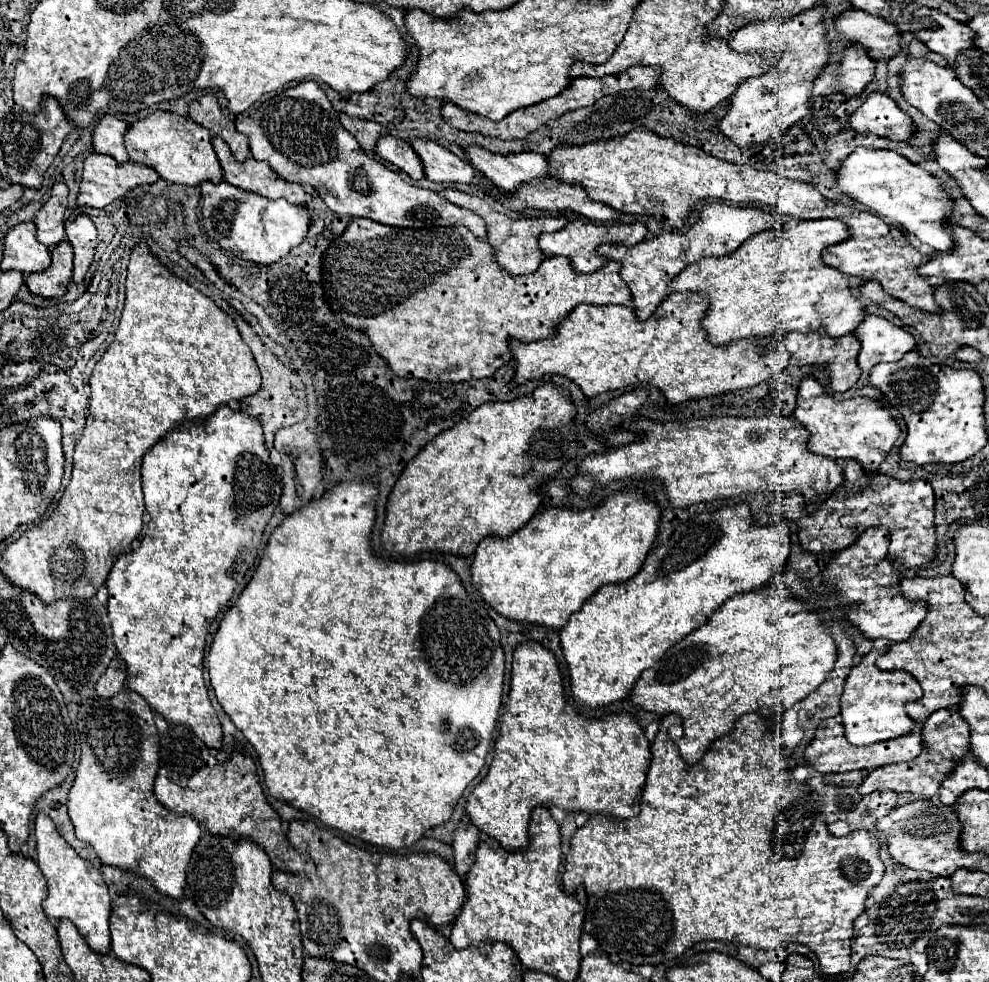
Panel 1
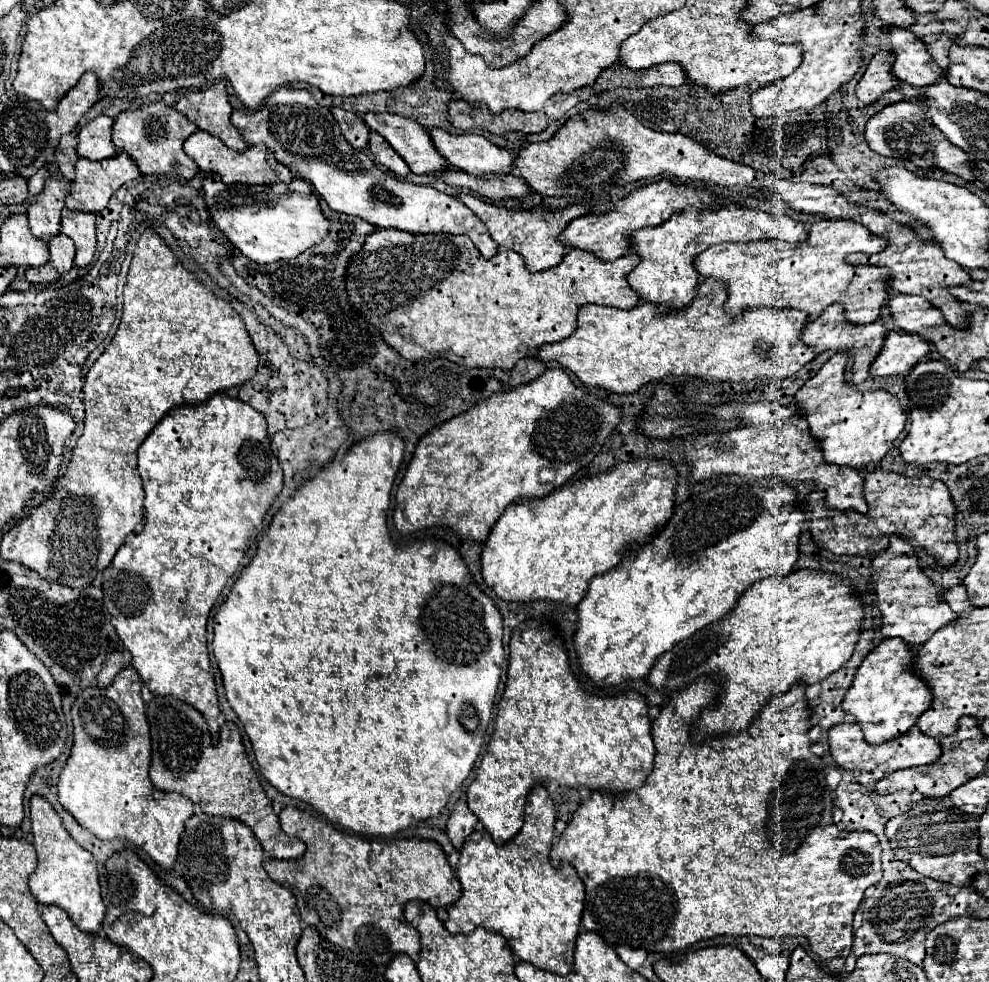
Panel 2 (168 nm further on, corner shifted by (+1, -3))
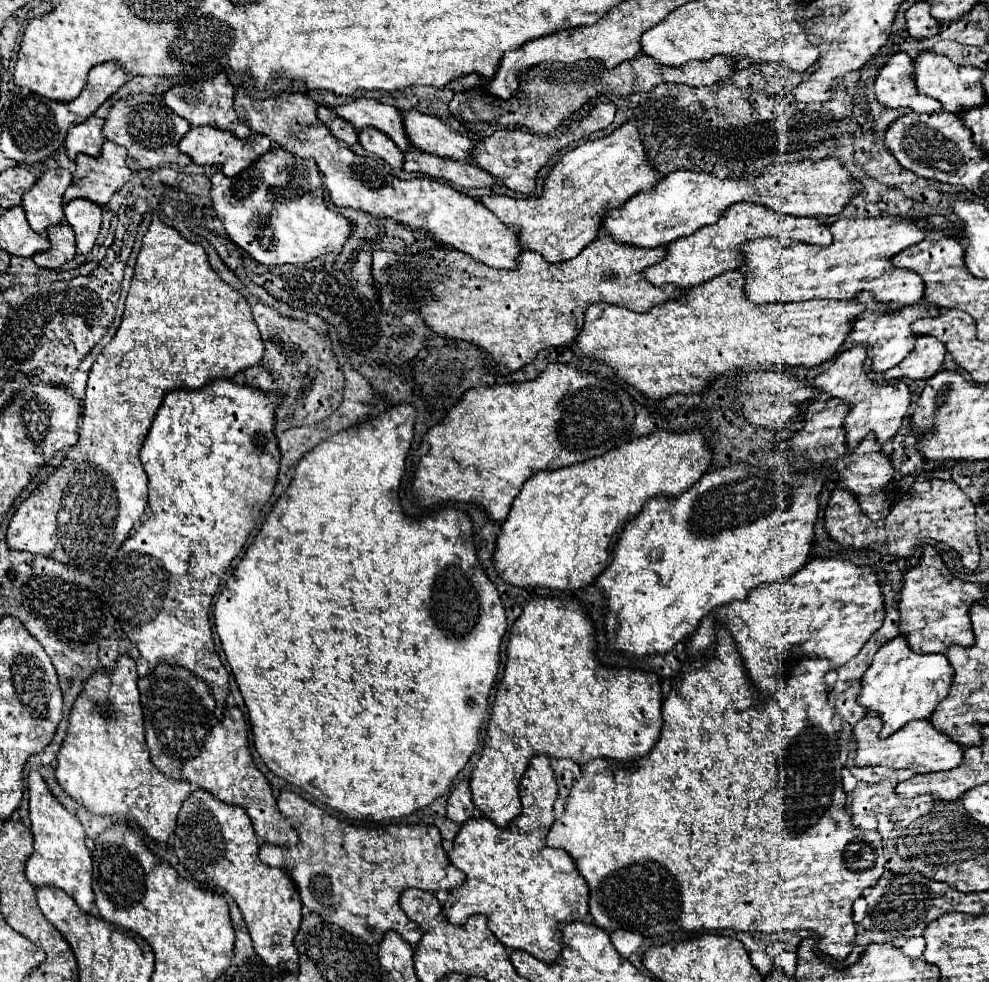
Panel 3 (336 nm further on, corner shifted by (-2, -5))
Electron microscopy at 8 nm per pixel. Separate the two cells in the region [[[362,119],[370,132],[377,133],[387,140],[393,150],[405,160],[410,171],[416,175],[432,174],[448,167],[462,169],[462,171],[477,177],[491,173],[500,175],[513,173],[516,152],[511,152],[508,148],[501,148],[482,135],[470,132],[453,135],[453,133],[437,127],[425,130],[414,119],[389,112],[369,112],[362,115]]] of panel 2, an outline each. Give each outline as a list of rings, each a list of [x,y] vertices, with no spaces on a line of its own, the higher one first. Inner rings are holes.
[[[369,112],[362,115],[362,119],[365,125],[370,129],[370,132],[377,133],[387,140],[389,145],[393,147],[393,150],[405,160],[405,163],[407,163],[412,173],[416,175],[432,174],[436,173],[436,171],[443,171],[449,167],[447,161],[445,161],[442,155],[435,149],[428,130],[422,128],[414,119],[408,119],[408,117],[389,112]]]
[[[432,127],[428,132],[435,149],[447,161],[449,167],[462,169],[462,171],[477,177],[491,173],[500,175],[513,173],[512,168],[516,152],[511,152],[508,148],[501,148],[482,135],[471,134],[470,132],[460,132],[460,134],[453,135],[453,133],[437,127]]]

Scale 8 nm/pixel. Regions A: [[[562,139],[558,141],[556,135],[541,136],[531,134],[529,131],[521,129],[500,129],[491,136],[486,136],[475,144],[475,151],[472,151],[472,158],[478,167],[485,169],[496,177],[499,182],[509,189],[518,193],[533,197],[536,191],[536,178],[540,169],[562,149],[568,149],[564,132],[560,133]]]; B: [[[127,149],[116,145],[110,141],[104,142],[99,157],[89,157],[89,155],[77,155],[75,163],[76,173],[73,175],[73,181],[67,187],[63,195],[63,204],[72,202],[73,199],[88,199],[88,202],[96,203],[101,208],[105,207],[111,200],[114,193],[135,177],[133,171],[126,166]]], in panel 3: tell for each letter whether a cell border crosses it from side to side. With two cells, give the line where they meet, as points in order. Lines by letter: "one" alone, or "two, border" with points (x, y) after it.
A: one
B: one

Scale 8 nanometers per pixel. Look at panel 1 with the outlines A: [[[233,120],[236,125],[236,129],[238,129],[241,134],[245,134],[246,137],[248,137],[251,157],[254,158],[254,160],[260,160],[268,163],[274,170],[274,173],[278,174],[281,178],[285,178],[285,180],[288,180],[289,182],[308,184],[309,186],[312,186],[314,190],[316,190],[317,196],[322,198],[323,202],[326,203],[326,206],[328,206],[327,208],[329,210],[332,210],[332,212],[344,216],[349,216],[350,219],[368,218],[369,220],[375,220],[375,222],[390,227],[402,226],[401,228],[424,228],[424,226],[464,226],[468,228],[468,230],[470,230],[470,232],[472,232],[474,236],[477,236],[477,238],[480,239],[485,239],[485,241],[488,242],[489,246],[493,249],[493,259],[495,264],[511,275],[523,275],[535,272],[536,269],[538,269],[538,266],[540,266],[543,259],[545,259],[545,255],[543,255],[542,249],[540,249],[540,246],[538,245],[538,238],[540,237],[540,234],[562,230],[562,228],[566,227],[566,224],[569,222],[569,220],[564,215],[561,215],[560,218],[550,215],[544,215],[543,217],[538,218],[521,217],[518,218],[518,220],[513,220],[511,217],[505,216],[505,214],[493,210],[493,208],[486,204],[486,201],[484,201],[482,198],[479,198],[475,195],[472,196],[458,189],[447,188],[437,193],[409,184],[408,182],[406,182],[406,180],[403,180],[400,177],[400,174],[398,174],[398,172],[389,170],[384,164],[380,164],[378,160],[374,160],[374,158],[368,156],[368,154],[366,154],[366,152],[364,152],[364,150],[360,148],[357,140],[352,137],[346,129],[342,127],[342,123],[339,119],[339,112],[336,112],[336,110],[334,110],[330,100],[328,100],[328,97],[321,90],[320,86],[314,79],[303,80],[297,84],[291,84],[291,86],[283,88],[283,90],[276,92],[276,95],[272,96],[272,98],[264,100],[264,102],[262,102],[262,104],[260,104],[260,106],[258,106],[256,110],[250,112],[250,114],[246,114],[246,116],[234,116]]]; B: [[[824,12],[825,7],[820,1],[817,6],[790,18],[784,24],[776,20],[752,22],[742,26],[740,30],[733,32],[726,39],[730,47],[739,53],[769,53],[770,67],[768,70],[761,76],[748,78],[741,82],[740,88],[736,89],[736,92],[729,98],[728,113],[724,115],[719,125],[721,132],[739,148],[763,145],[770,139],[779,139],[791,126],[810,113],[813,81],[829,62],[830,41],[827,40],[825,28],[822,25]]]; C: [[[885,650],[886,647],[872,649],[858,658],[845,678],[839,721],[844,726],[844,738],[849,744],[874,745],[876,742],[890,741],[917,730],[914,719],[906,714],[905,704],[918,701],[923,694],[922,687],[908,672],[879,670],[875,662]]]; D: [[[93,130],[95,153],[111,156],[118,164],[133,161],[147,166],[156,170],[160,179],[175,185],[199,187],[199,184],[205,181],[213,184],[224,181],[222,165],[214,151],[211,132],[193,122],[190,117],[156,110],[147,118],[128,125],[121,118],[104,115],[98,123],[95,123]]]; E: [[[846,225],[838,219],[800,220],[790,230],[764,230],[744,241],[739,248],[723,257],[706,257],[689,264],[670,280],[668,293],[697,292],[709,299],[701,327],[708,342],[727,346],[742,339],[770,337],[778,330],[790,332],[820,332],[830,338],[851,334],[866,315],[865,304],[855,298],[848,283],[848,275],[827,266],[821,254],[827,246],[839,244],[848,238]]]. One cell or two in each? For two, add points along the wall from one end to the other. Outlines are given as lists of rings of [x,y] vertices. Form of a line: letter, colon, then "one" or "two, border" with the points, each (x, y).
A: two, border (438, 194), (441, 194), (454, 204), (467, 208), (479, 215), (485, 222), (485, 238)
B: one
C: one
D: two, border (130, 125), (125, 132), (123, 140), (129, 160)
E: one

